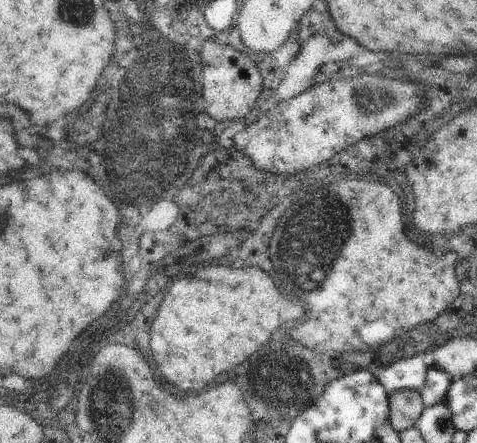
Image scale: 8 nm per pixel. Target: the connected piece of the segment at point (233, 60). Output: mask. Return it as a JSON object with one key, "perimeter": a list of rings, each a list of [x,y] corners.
{"perimeter":[[[212,39],[202,43],[202,99],[204,99],[204,111],[216,119],[218,123],[222,121],[238,121],[244,119],[252,109],[254,103],[258,101],[262,77],[258,65],[254,65],[248,55],[234,51],[232,47],[222,47],[216,45]]]}

